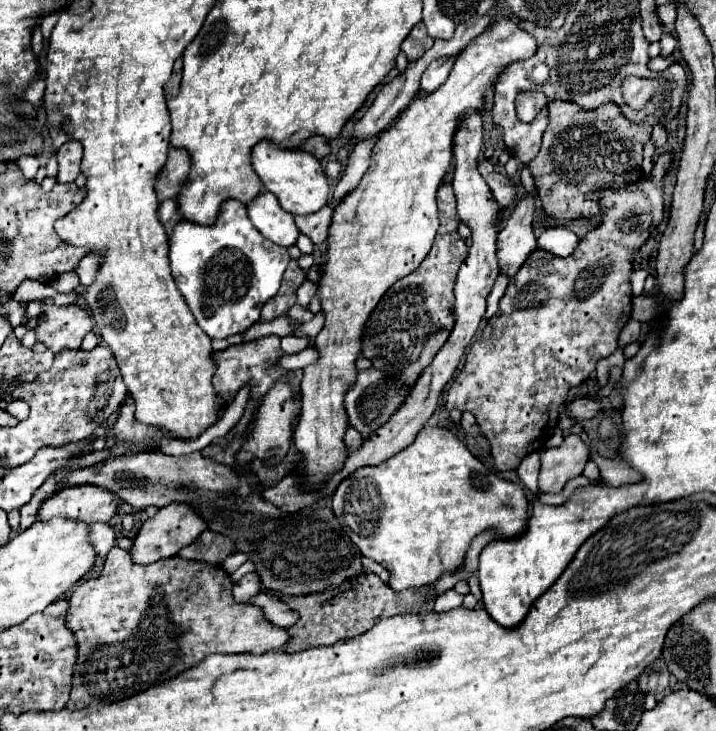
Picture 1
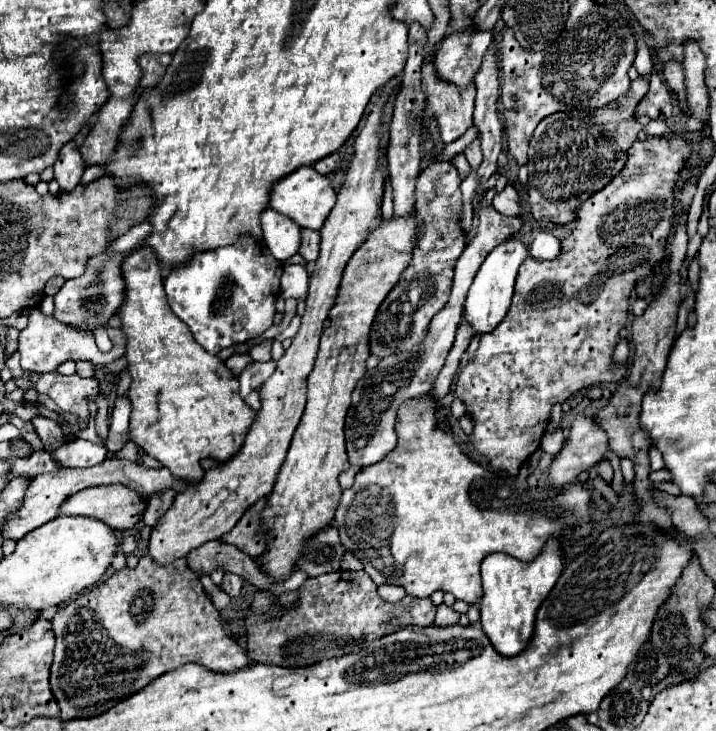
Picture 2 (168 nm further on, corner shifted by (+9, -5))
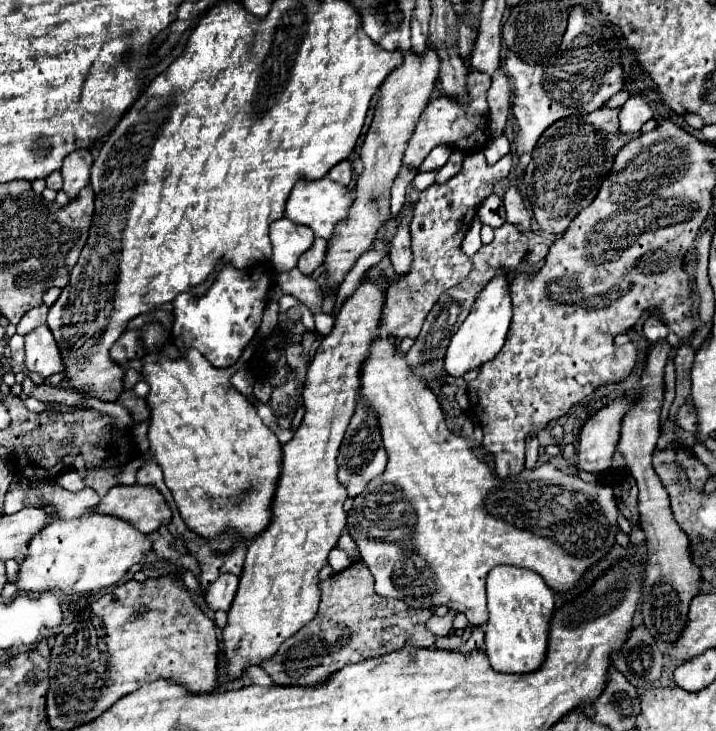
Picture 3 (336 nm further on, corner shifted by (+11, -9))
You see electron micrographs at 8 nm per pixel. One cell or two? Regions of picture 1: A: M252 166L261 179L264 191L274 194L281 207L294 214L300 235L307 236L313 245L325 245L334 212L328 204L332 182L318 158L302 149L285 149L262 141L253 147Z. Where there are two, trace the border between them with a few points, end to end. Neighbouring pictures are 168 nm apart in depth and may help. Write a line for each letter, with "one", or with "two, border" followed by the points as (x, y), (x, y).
A: two, border (329, 204), (309, 214), (294, 215)

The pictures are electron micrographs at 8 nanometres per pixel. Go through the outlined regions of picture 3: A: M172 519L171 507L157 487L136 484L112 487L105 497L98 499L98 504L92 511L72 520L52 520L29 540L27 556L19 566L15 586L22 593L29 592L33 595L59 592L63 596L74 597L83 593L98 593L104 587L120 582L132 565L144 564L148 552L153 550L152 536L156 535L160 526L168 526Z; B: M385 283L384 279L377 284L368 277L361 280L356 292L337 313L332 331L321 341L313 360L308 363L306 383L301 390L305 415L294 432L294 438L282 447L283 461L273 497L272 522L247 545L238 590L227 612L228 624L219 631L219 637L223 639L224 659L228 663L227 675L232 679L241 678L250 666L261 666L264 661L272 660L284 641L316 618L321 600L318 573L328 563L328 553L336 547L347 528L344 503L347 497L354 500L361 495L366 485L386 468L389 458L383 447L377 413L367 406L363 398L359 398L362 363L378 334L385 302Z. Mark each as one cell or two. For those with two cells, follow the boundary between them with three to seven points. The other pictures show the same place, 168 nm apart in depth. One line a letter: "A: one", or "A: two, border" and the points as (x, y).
A: two, border (92, 510), (123, 518), (142, 532), (152, 535)
B: two, border (359, 398), (356, 401), (354, 411), (336, 455), (337, 480), (346, 490), (348, 496)

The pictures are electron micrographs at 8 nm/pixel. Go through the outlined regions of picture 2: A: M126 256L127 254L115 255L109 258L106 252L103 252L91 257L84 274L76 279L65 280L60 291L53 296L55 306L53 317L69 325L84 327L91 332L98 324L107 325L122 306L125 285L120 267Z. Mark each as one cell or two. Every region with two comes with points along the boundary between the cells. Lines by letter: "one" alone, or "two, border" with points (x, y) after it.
A: one

